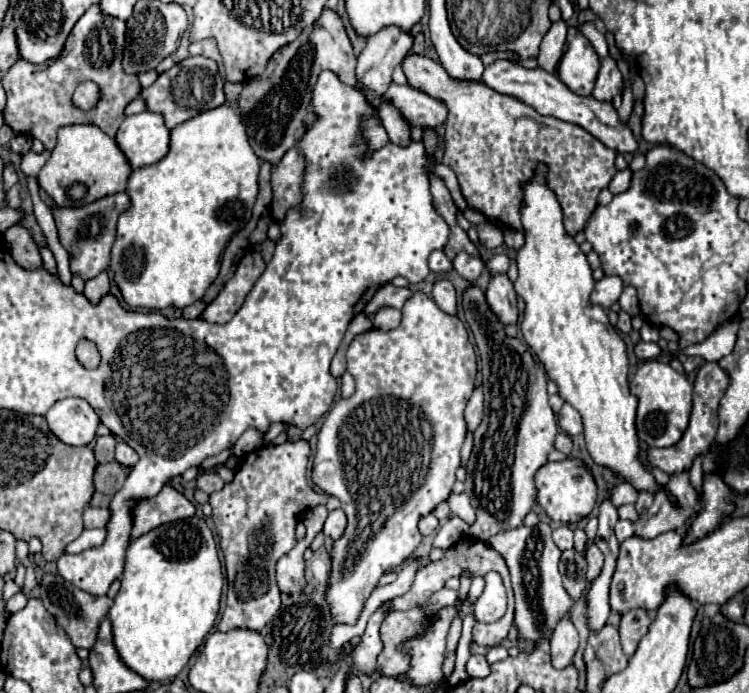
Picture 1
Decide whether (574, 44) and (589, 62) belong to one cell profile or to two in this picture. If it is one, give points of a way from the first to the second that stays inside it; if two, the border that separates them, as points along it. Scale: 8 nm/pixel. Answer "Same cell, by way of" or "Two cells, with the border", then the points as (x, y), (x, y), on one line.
Same cell, by way of (583, 63)

